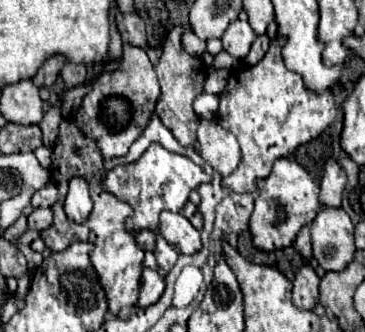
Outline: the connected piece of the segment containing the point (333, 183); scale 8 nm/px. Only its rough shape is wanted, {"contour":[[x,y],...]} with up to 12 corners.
{"contour":[[330,160],[322,176],[320,204],[340,206],[344,170]]}

